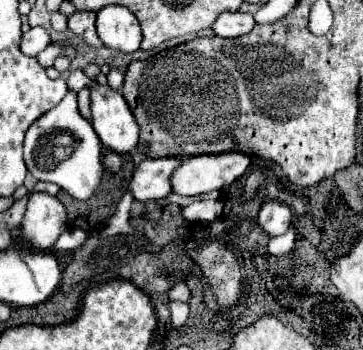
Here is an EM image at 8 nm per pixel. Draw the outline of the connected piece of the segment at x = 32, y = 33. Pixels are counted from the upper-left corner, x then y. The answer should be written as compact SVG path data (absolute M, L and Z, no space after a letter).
M29 28L21 38L21 52L27 56L37 56L51 42L49 32L45 28Z

